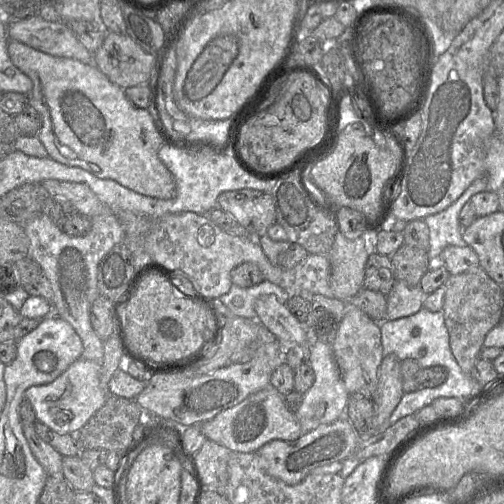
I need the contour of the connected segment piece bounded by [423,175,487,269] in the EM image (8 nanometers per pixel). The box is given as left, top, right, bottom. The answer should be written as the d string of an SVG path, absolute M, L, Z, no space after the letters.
M484 175L475 180L464 193L449 207L437 214L429 215L423 220L428 225L430 237L427 254L430 259L430 269L437 267L440 256L447 246L468 246L462 237L462 228L458 216L463 206L471 197L486 191L487 177Z

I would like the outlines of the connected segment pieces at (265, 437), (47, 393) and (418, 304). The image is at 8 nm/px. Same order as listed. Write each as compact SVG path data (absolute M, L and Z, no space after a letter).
M271 384L202 423L201 431L207 439L225 446L230 451L242 453L256 452L272 440L293 441L303 434L295 413L287 408L283 395Z
M82 357L74 361L54 381L29 387L24 397L30 402L38 422L59 434L75 435L106 402L108 390L101 387L101 365Z
M396 280L391 291L386 295L387 309L384 320L395 320L417 313L424 306L426 294L420 286L409 286Z

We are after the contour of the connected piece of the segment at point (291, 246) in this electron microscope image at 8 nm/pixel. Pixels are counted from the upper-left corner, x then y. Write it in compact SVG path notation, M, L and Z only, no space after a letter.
M267 235L256 239L271 264L281 269L295 267L308 255L306 249L300 244L289 240L274 241Z

